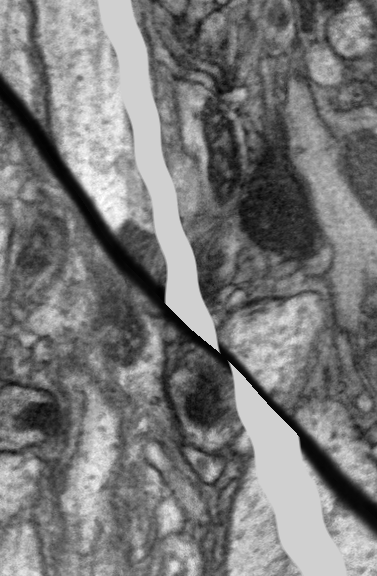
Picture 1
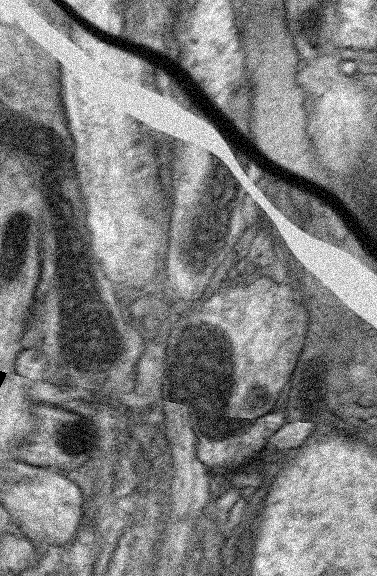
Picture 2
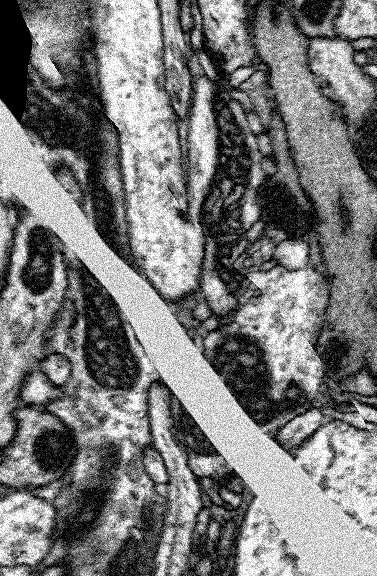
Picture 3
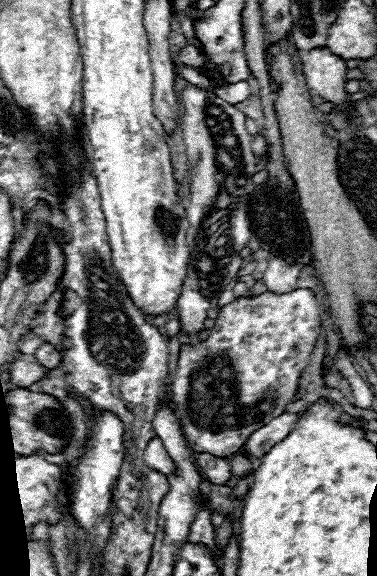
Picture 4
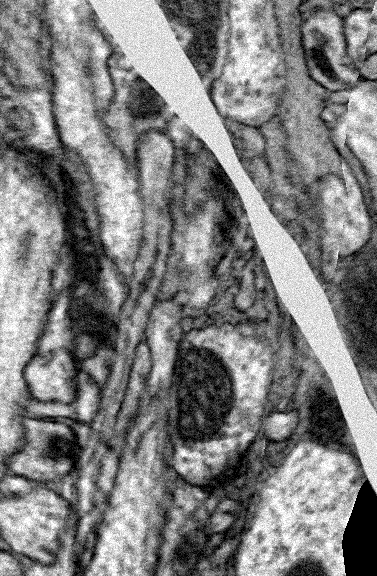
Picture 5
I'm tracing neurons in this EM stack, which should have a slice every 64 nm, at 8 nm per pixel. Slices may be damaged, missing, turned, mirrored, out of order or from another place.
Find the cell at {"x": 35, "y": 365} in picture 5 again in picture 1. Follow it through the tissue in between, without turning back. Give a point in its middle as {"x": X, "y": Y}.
{"x": 41, "y": 353}

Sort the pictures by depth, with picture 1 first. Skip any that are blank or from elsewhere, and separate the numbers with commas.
1, 4, 3, 2, 5

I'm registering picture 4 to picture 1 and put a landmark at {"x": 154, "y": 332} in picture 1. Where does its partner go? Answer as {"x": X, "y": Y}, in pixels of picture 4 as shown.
{"x": 153, "y": 342}

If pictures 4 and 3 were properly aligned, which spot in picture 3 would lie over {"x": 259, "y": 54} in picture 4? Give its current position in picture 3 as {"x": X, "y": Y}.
{"x": 256, "y": 40}

